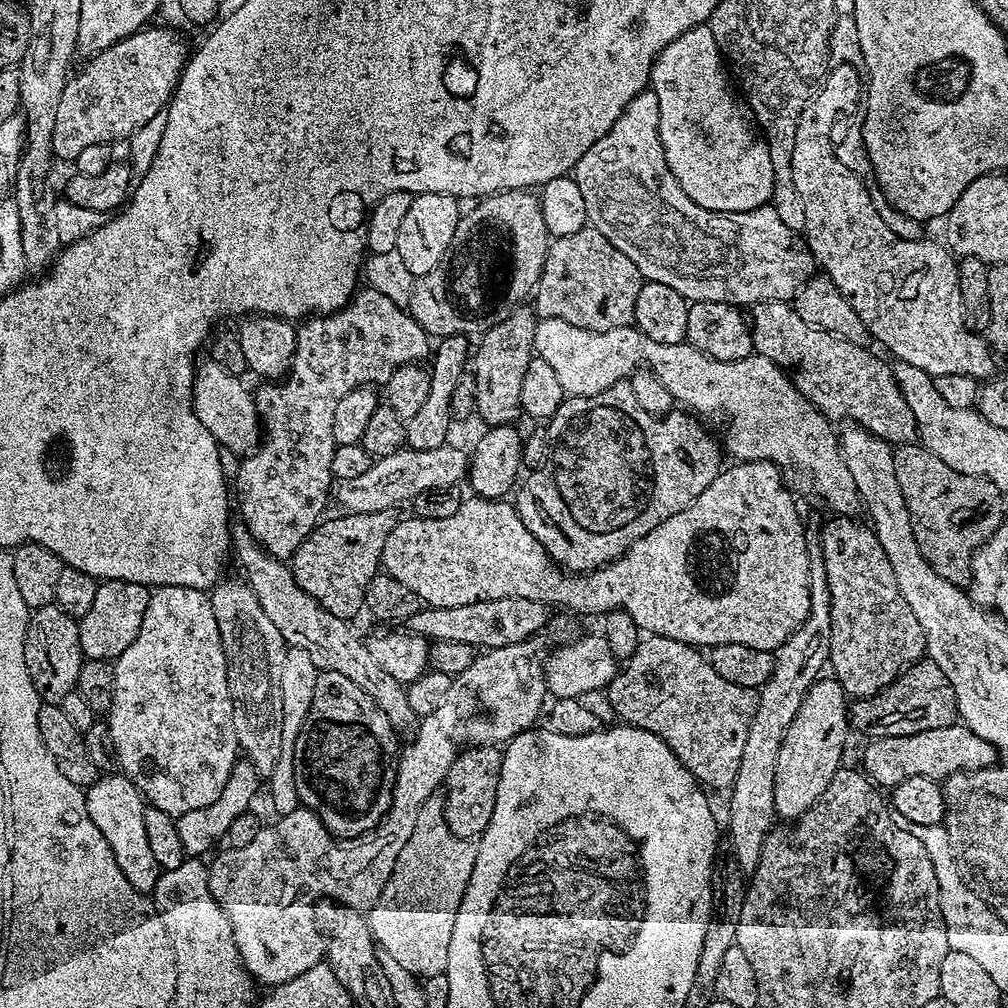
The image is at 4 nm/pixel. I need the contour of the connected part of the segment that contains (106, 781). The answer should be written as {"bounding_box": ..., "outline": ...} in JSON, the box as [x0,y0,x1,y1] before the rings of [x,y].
{"bounding_box":[84,774,161,894],"outline":[[[122,774],[97,775],[96,781],[89,784],[84,792],[84,805],[90,822],[98,828],[102,838],[106,840],[106,846],[110,848],[110,854],[114,856],[114,862],[118,870],[134,886],[134,890],[145,894],[151,893],[156,879],[161,874],[161,869],[156,867],[154,854],[147,845],[146,828],[144,822],[144,810],[146,801],[134,784]]]}

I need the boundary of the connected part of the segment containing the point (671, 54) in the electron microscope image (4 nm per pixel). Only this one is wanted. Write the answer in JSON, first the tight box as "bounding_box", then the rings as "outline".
{"bounding_box":[650,24,774,212],"outline":[[[700,24],[697,28],[686,30],[686,34],[674,38],[674,42],[670,42],[656,55],[656,60],[652,63],[650,90],[658,94],[660,142],[664,160],[678,186],[682,186],[682,190],[694,203],[711,212],[749,212],[765,207],[771,201],[774,168],[770,166],[770,150],[750,127],[738,100],[736,105],[736,100],[728,89],[727,79],[729,80],[726,75],[726,61],[720,54],[718,42],[714,42],[711,27]]]}

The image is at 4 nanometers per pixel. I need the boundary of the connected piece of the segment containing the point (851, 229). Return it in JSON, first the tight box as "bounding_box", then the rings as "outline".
{"bounding_box":[792,132,997,382],"outline":[[[800,132],[800,136],[794,134],[794,154],[792,155],[794,190],[798,194],[800,205],[804,211],[803,235],[806,237],[808,250],[812,254],[813,261],[818,265],[819,271],[832,280],[834,286],[842,294],[842,298],[846,298],[846,302],[850,302],[854,314],[858,314],[858,318],[862,318],[864,328],[868,331],[869,337],[873,341],[876,339],[882,347],[889,348],[897,356],[895,359],[899,363],[918,366],[918,370],[926,370],[926,374],[933,378],[942,374],[958,374],[959,376],[973,376],[977,382],[980,382],[991,377],[995,373],[992,371],[996,368],[995,358],[997,359],[997,357],[994,355],[987,339],[981,333],[974,332],[964,325],[964,303],[962,302],[962,294],[958,290],[957,261],[950,255],[949,249],[944,246],[939,248],[931,238],[923,240],[903,240],[898,238],[898,234],[894,234],[894,230],[890,230],[886,226],[886,222],[882,222],[882,218],[876,209],[876,203],[872,201],[872,192],[869,189],[864,189],[863,182],[832,153],[833,146],[834,140],[832,136],[824,139],[824,136],[808,136],[808,132]]]}

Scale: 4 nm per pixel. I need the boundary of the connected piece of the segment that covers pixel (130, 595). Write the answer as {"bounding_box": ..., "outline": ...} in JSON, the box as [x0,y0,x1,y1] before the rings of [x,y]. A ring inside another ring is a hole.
{"bounding_box":[78,580,149,660],"outline":[[[105,580],[97,585],[94,603],[78,622],[82,655],[89,660],[115,660],[134,642],[141,628],[142,615],[148,605],[149,589],[125,580]]]}

